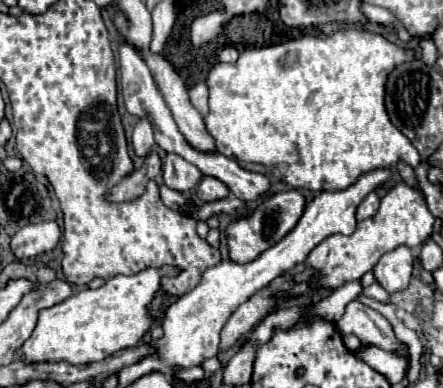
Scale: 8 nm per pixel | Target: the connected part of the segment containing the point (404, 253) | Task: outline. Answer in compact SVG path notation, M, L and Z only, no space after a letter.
M399 246L379 258L373 266L375 282L379 282L387 292L401 292L407 288L413 270L413 254L407 246Z

